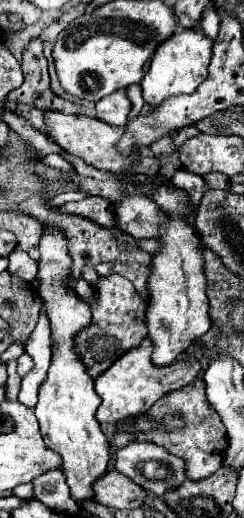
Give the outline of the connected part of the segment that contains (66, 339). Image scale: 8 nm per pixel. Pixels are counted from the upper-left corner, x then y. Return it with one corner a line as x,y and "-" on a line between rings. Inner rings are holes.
41,224
41,242
39,250
39,272
37,272
37,294
43,302
43,312
51,324
51,366
45,380
39,386
39,402
35,406
35,416
41,426
41,436
45,444
59,452
63,458
63,472
67,484
77,502
93,498
91,484
105,474
109,456
109,440
97,422
97,408
101,404
99,394
93,388
93,378
87,374
87,366
81,356
75,352
75,338
81,330
91,324
91,308
79,298
75,286
69,282
73,258
69,254
69,238
61,228

